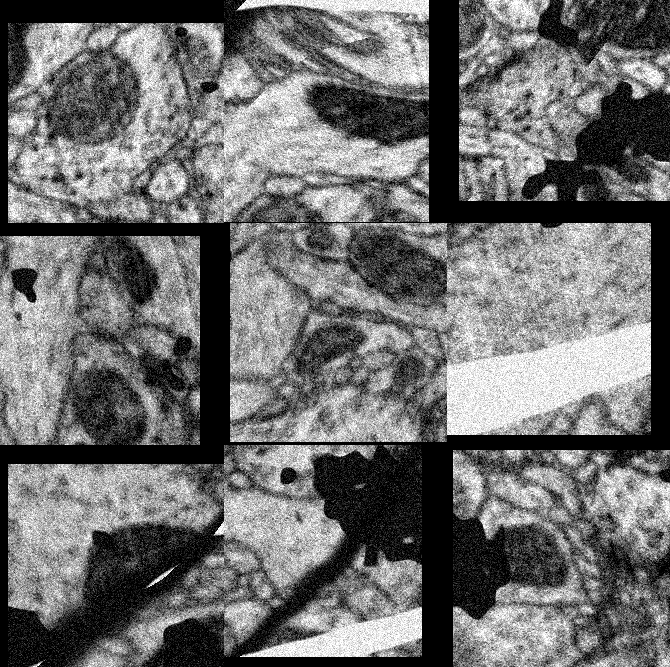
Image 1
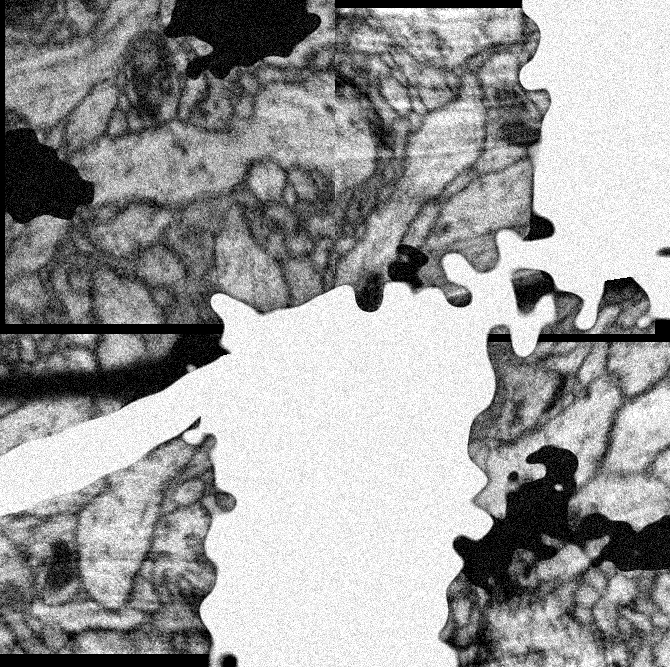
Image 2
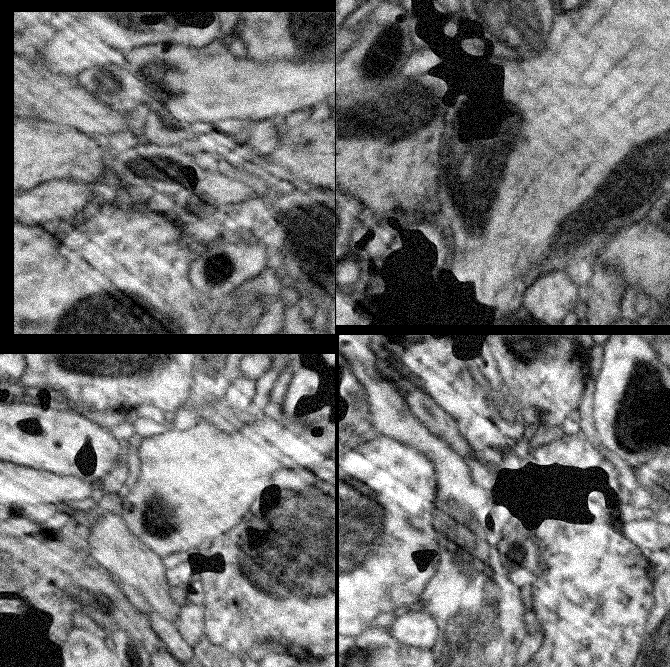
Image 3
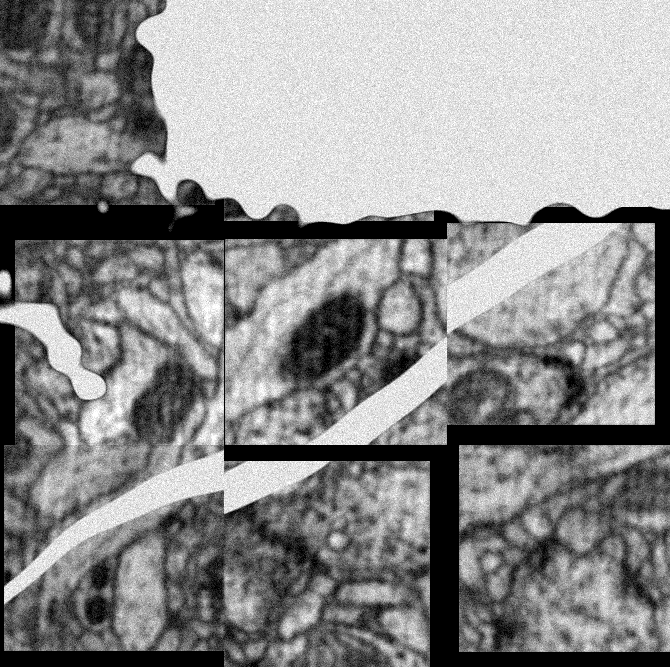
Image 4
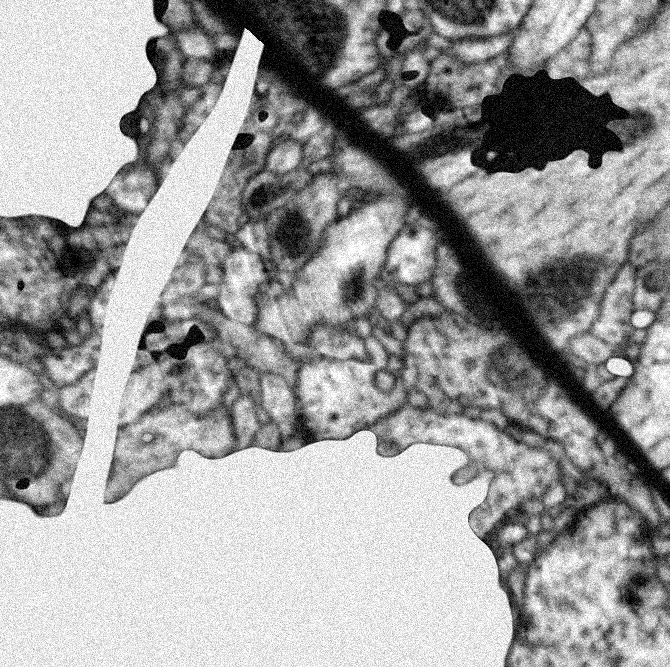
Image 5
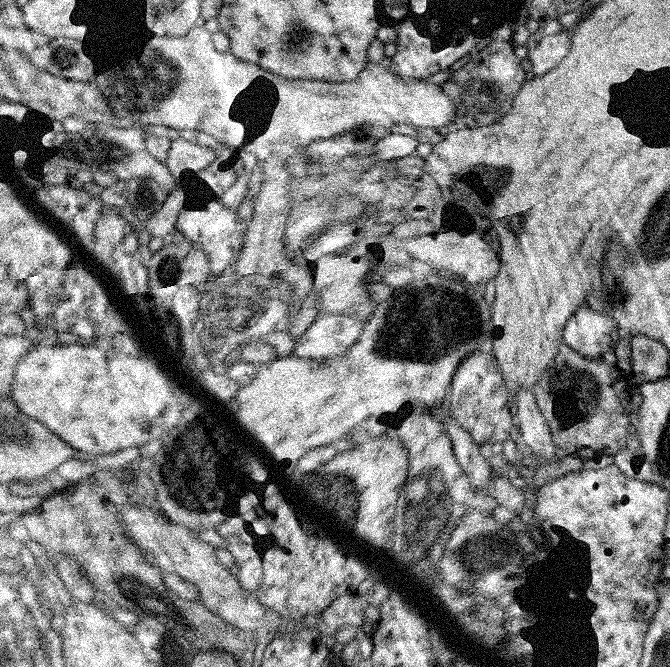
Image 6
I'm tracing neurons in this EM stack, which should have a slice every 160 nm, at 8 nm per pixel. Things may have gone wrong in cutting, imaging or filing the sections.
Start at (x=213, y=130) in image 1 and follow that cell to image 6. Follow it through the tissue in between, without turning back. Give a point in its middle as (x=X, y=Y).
(x=480, y=557)

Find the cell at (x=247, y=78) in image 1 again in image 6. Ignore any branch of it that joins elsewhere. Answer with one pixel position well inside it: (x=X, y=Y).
(x=325, y=337)

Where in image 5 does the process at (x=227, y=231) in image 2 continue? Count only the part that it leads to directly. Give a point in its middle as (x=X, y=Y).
(x=243, y=276)

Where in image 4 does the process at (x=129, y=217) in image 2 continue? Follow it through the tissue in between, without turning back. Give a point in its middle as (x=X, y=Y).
(x=118, y=186)

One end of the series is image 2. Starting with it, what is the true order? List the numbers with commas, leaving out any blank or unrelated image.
2, 4, 5, 3, 6, 1

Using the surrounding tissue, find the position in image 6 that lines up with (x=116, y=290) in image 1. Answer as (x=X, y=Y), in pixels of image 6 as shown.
(x=598, y=303)

